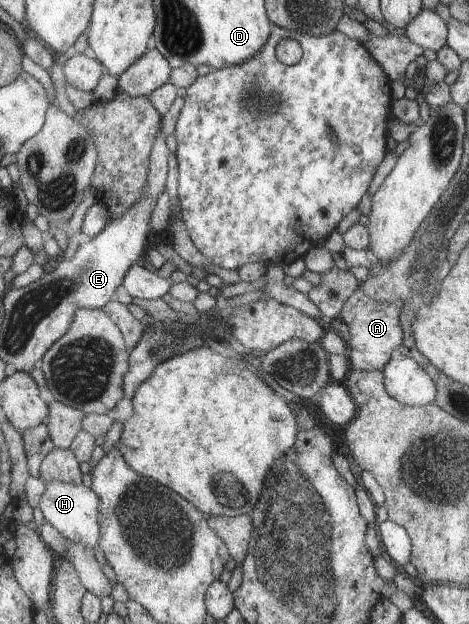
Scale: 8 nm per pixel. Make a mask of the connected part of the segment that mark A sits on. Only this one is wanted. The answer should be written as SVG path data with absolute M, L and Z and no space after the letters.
M361 284L349 296L340 311L339 318L346 323L352 335L347 342L347 359L352 371L381 371L404 340L399 316L404 312L404 303L383 303L372 300L364 294Z

